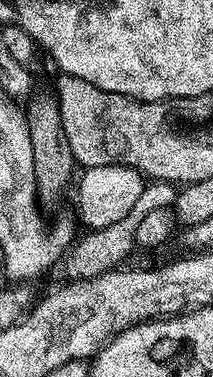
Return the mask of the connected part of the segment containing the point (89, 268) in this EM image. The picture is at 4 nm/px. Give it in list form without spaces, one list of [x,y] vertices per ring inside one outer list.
[[[156,180],[146,183],[143,194],[131,206],[131,210],[119,222],[111,222],[111,226],[100,230],[89,230],[84,234],[85,237],[78,239],[76,243],[68,249],[64,257],[66,277],[69,280],[86,280],[95,278],[104,272],[111,272],[120,269],[126,263],[125,259],[129,256],[129,251],[134,251],[135,229],[138,228],[139,222],[145,215],[151,214],[151,210],[163,210],[164,208],[172,209],[173,203],[177,200],[179,188],[176,183],[168,180]]]

